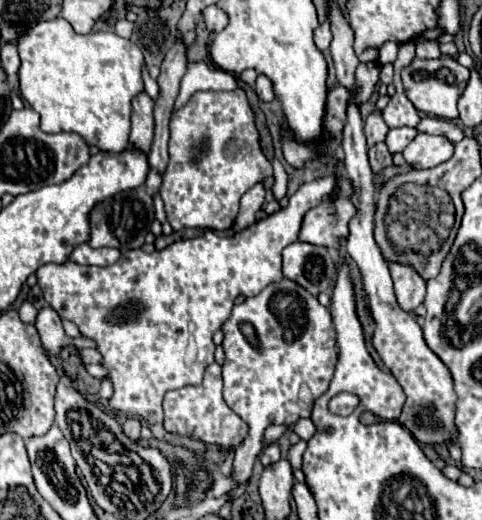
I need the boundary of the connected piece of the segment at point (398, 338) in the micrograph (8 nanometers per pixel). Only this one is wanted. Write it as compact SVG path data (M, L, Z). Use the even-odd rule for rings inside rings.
M349 104L349 112L347 112L347 126L345 126L345 132L343 132L343 150L345 150L345 176L349 176L351 184L353 184L353 204L357 206L357 214L355 218L349 222L349 238L345 242L345 250L349 252L349 256L357 262L361 274L363 274L363 284L365 284L365 290L369 294L369 306L371 306L371 314L373 314L373 320L375 320L375 332L373 332L373 338L371 338L371 344L375 346L377 354L381 356L383 364L391 370L391 374L395 376L395 380L399 382L399 386L403 388L407 400L405 400L405 406L403 406L403 412L399 416L399 424L405 426L413 438L421 444L429 444L429 446L447 446L449 442L455 442L457 440L457 426L453 422L455 418L455 400L457 400L457 394L453 390L453 376L449 372L449 368L441 362L441 358L425 344L423 340L423 332L421 332L421 326L415 322L413 314L405 312L399 308L397 300L395 300L395 294L393 294L393 282L391 282L391 276L389 276L389 270L387 270L387 262L385 258L381 256L381 250L377 248L375 244L375 238L373 238L373 212L375 212L375 186L373 186L373 172L369 168L369 162L367 162L367 144L365 144L365 136L363 136L363 120L359 116L359 106L355 104Z

